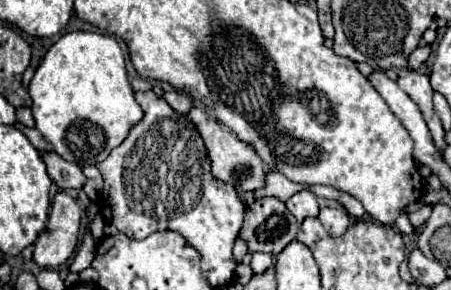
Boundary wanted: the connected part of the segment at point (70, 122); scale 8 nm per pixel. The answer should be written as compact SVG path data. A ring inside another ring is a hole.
M74 31L60 37L44 55L40 67L36 69L28 91L32 95L32 115L36 119L36 129L44 135L48 143L54 145L56 153L72 161L80 167L98 165L108 157L108 153L118 147L126 137L128 131L142 121L142 109L134 99L134 91L128 83L124 57L120 45L110 35L90 33L90 31Z

